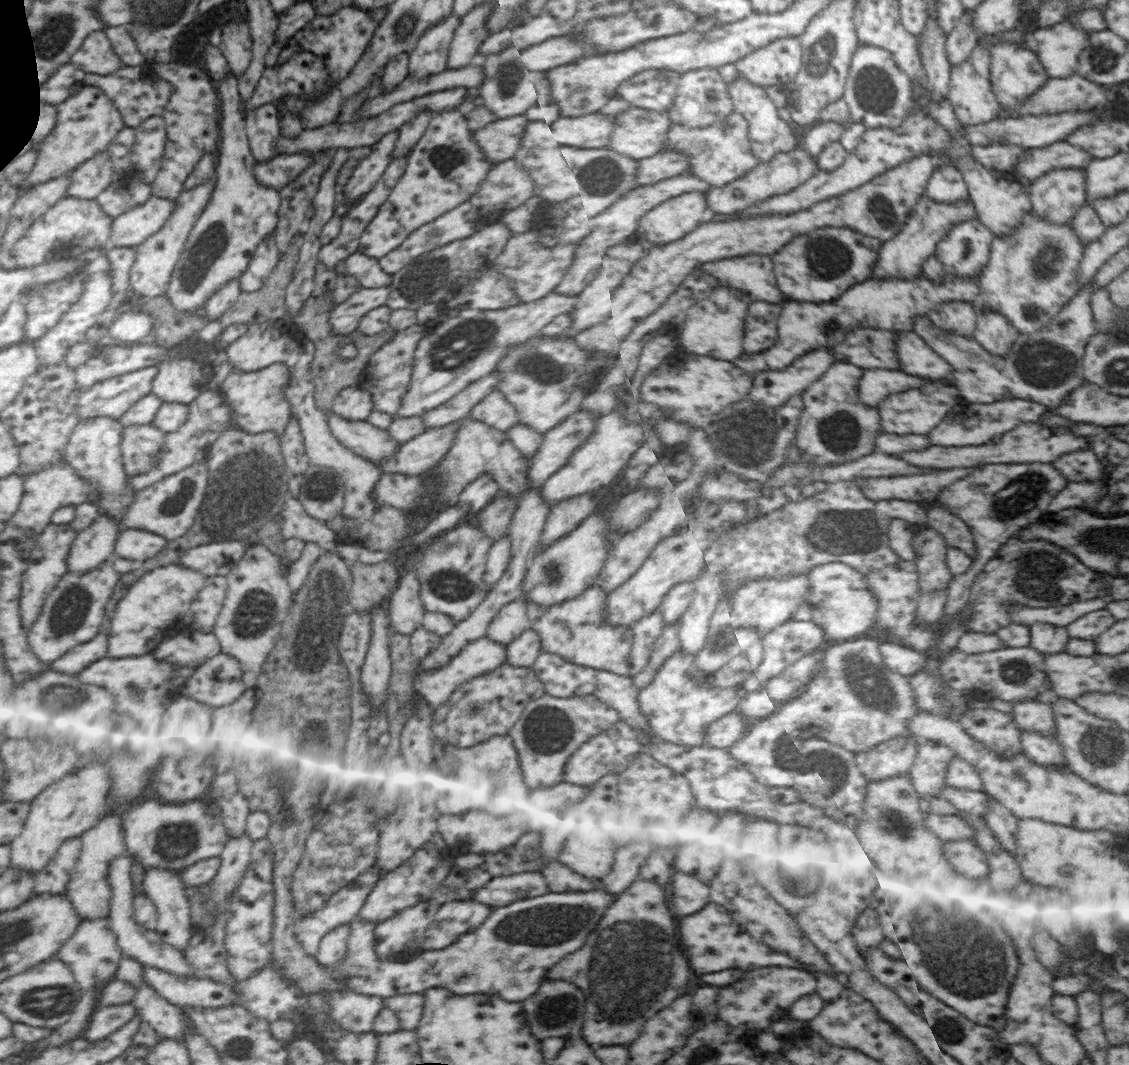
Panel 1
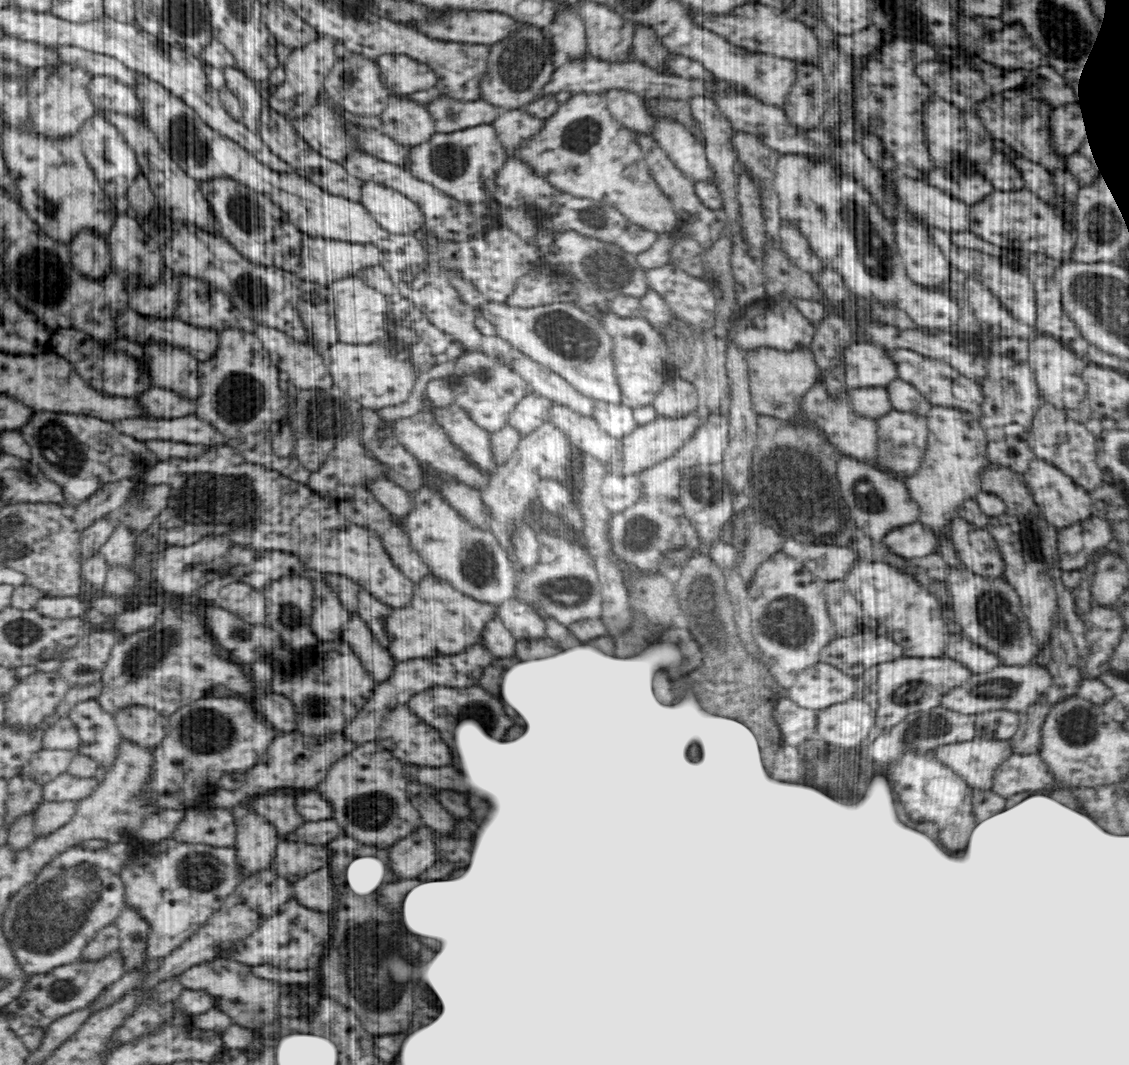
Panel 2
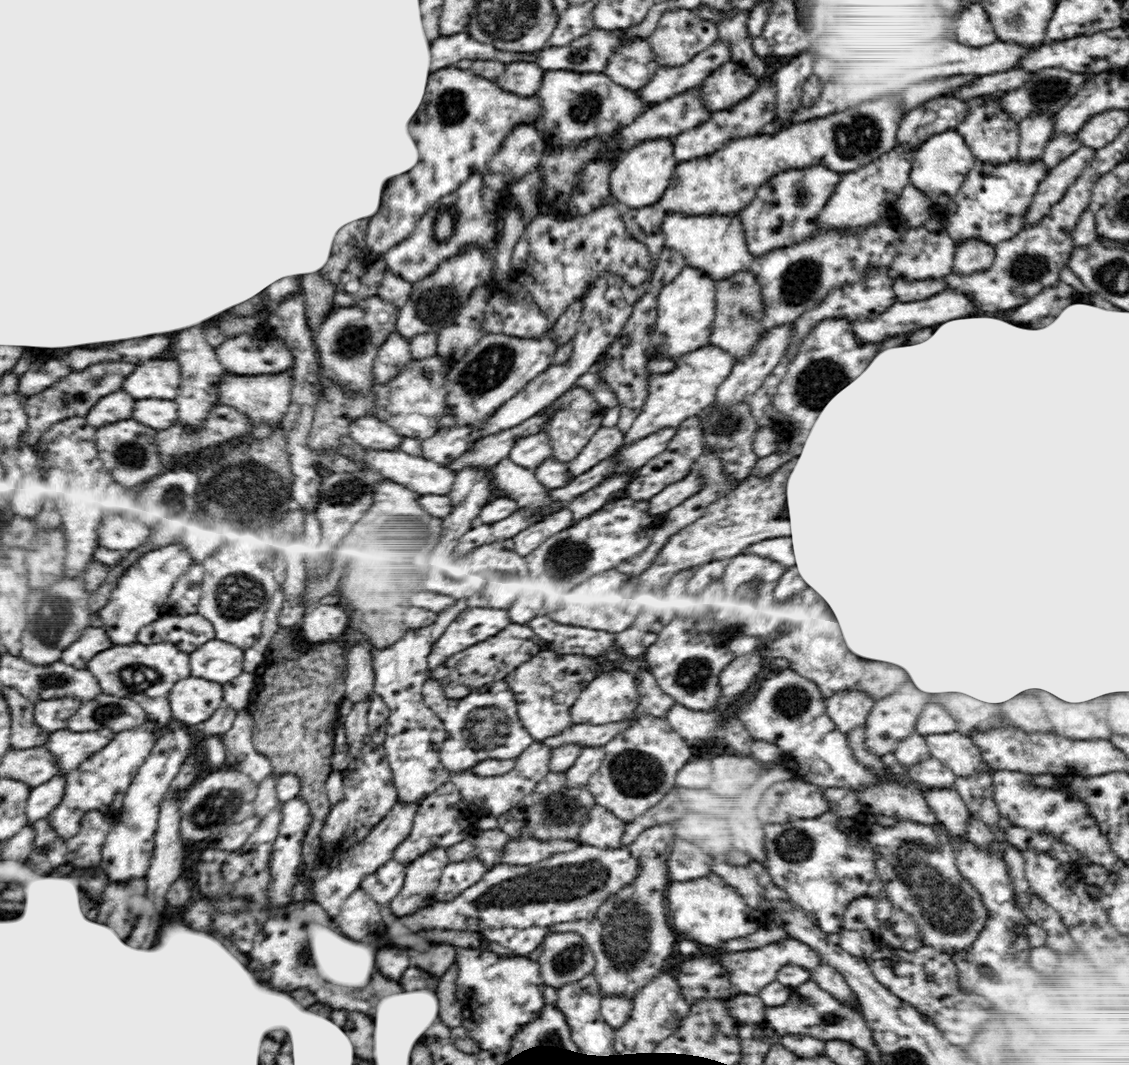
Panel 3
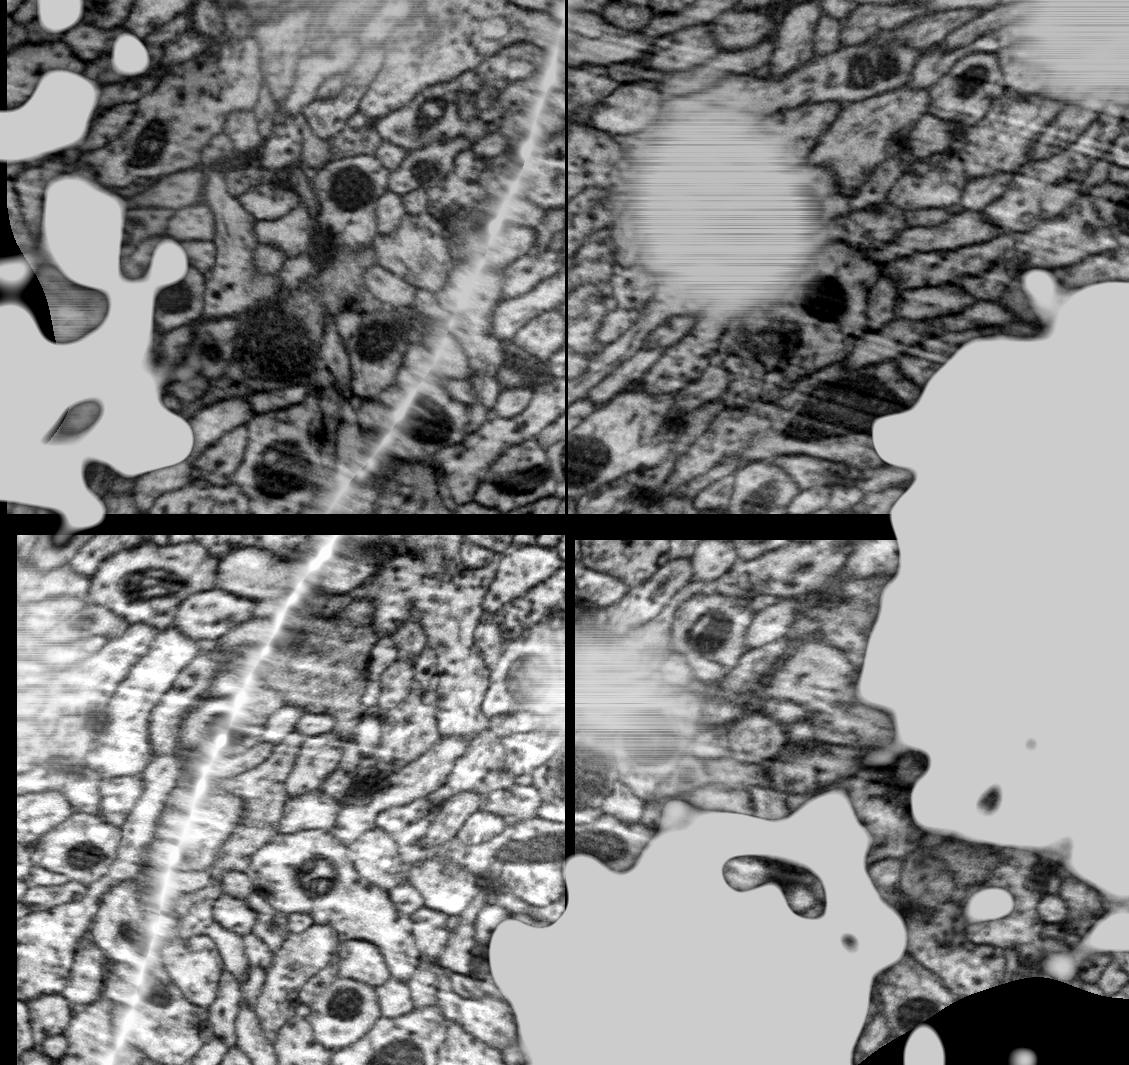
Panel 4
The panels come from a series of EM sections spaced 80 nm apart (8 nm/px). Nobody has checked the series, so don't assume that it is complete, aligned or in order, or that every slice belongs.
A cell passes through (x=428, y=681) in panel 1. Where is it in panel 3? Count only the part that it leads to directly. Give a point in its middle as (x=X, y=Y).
(x=471, y=626)

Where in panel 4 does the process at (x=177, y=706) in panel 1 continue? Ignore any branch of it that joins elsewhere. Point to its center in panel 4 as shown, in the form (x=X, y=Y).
(x=209, y=616)

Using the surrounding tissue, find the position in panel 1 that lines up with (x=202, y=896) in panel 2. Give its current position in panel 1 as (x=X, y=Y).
(x=802, y=901)

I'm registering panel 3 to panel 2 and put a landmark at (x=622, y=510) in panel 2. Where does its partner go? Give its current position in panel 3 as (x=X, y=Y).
(x=423, y=516)

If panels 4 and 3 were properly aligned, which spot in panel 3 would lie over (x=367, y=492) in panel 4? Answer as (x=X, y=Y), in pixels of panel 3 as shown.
(x=329, y=590)

